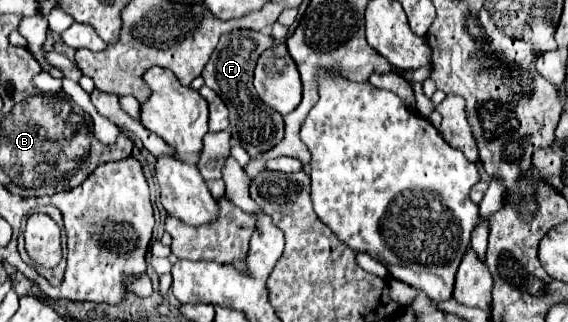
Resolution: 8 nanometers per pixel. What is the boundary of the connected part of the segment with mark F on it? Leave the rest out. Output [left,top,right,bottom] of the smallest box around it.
[203,30,283,158]

